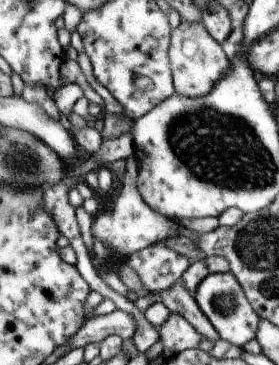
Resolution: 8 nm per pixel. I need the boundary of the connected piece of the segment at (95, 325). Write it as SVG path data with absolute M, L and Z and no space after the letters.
M118 309L109 310L107 315L85 319L77 333L66 343L71 349L84 348L90 343L101 343L107 336L116 335L126 340L134 332L133 318Z

